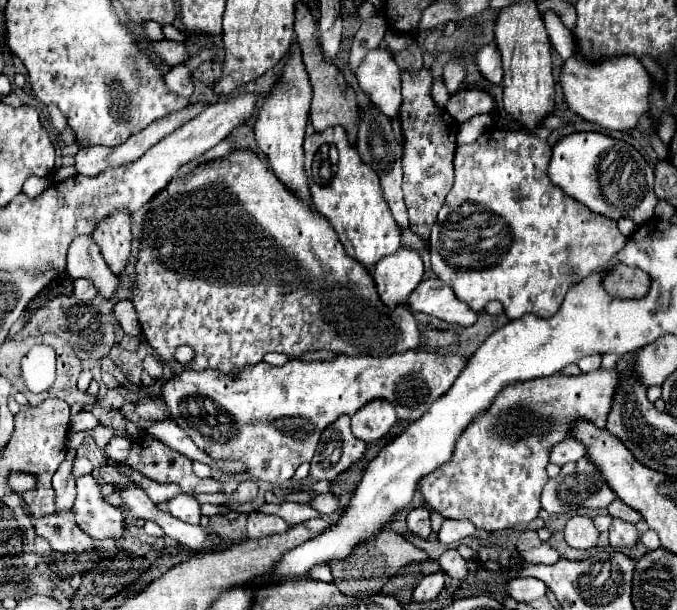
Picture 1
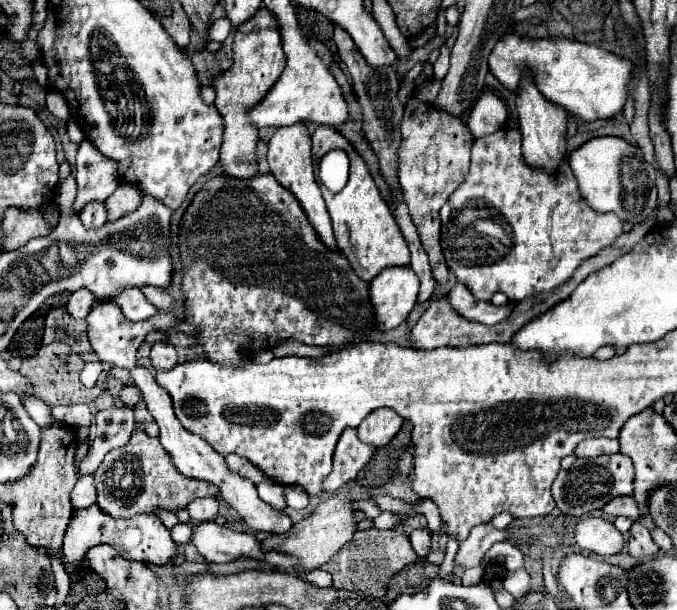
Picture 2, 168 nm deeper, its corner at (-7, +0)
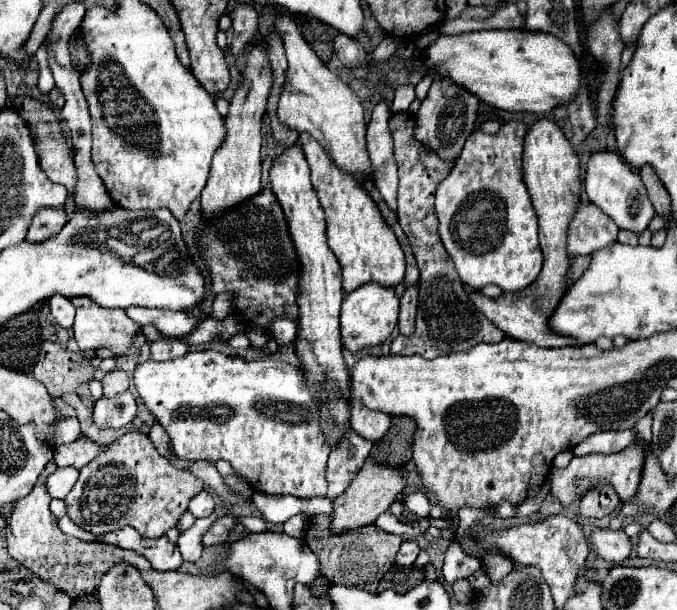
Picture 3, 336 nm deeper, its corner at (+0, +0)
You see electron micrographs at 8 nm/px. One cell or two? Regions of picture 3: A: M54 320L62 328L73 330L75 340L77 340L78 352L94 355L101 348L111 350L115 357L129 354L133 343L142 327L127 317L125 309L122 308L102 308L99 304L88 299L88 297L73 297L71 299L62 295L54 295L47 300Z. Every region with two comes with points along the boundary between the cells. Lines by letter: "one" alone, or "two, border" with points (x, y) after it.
A: two, border (70, 299), (75, 308), (72, 327)

